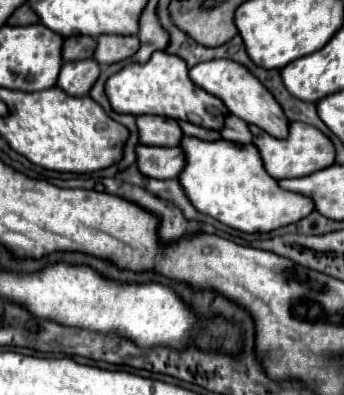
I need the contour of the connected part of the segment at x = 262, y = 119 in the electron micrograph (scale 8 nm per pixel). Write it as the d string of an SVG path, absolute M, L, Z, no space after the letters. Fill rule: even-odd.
M217 59L217 61L205 61L195 65L193 69L189 69L189 77L193 79L195 85L199 85L201 89L209 91L211 95L219 97L227 109L241 117L243 121L263 127L263 131L267 131L269 135L277 137L277 139L285 139L289 135L289 119L283 113L283 107L277 103L277 99L267 91L267 87L253 77L241 63L235 63L231 59Z

